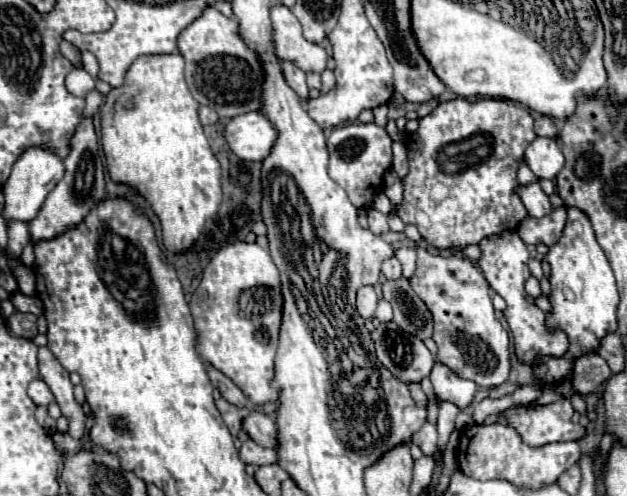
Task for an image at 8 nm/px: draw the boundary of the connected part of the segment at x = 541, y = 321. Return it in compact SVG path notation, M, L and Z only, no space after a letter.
M511 231L511 233L501 233L501 235L491 235L479 241L481 257L479 257L479 267L489 283L489 287L499 293L505 303L505 319L509 323L509 329L513 333L513 343L515 343L515 355L519 361L523 361L529 367L535 367L535 361L543 357L563 357L569 349L569 337L561 329L551 329L545 323L545 313L527 301L527 291L525 291L525 281L531 277L527 261L529 261L529 251L521 237Z

